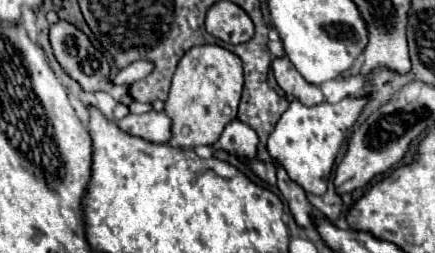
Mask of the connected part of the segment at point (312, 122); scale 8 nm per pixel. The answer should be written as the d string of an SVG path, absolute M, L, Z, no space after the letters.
M369 94L361 98L345 96L337 104L329 104L327 100L323 100L317 106L305 106L297 98L291 98L289 108L281 114L275 130L267 140L267 150L271 158L277 160L287 170L289 178L297 182L303 190L319 196L325 194L341 144L369 100L371 100Z

